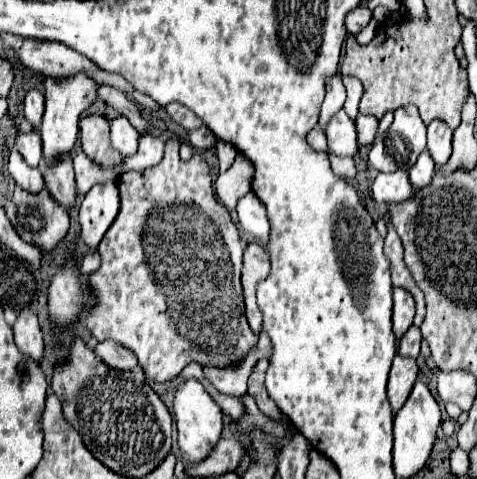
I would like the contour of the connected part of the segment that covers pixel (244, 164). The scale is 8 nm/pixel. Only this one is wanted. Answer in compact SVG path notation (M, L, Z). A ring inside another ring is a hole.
M238 153L232 167L218 175L214 183L216 197L230 213L236 211L238 199L242 199L252 189L252 173L254 173L252 163L244 159L242 153Z

